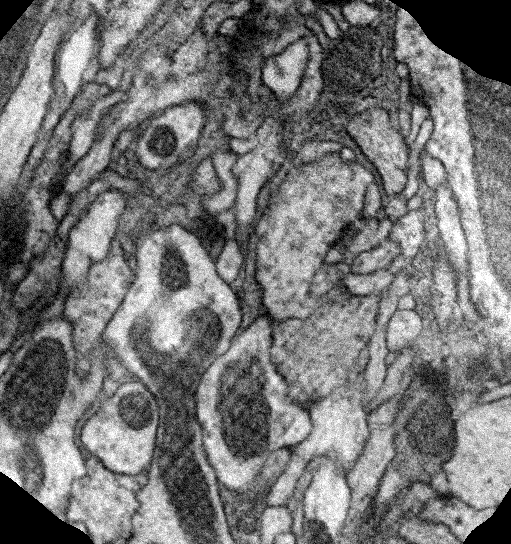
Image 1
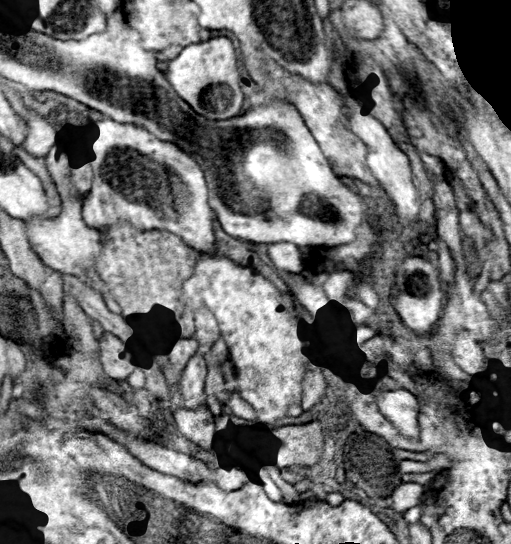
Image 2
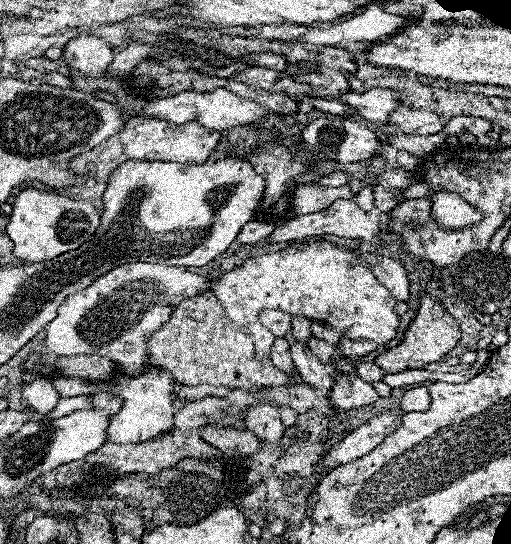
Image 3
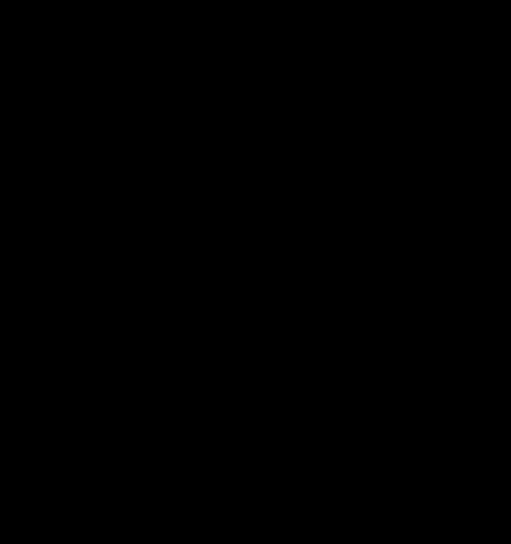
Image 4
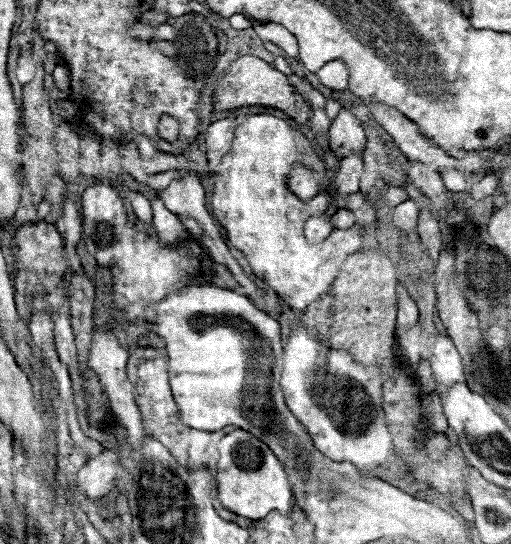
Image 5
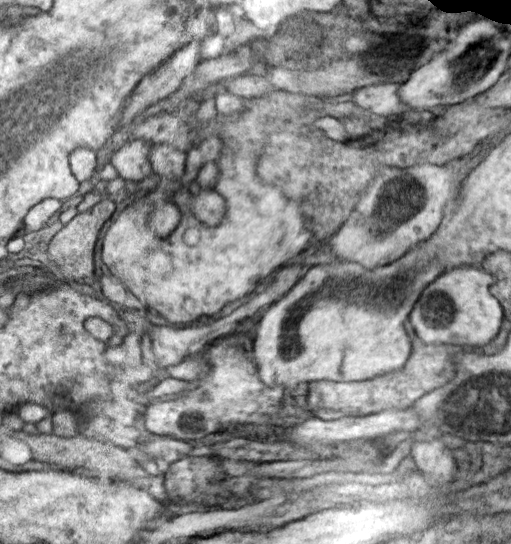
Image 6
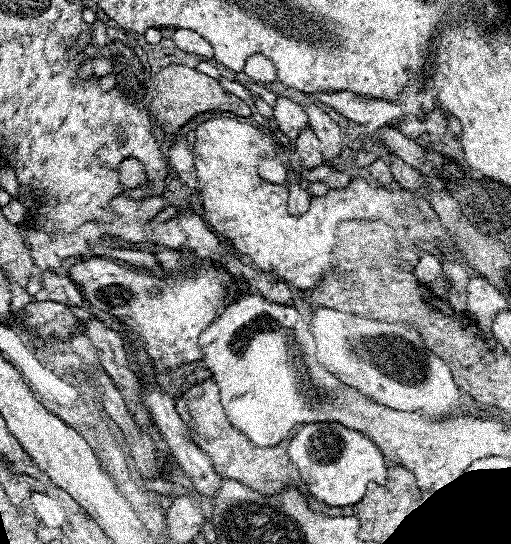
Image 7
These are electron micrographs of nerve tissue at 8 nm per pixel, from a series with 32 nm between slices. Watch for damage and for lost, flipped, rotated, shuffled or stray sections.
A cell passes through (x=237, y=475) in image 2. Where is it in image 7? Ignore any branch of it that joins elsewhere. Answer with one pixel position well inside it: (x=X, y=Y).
(x=261, y=69)

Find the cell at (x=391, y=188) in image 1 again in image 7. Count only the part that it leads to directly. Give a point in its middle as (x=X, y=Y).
(x=176, y=92)

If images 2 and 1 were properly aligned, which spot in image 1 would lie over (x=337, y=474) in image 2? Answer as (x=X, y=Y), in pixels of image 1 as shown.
(x=380, y=83)

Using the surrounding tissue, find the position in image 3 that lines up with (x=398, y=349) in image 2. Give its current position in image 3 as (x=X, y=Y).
(x=392, y=176)

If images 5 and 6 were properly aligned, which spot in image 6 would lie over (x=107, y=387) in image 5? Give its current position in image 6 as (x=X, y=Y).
(x=344, y=439)

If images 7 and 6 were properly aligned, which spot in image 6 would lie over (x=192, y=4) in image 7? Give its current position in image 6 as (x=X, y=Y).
(x=8, y=194)

